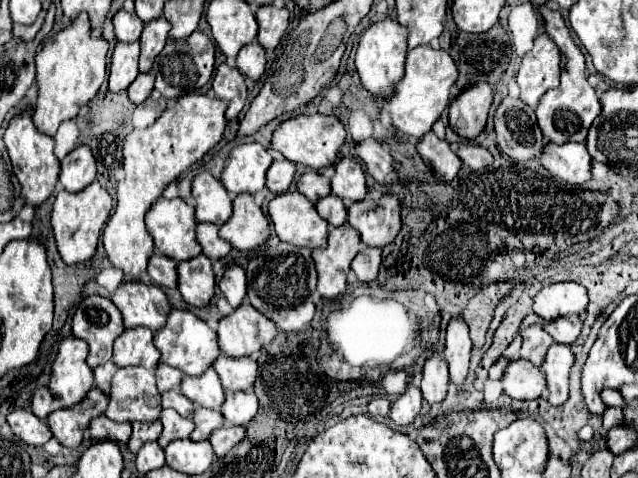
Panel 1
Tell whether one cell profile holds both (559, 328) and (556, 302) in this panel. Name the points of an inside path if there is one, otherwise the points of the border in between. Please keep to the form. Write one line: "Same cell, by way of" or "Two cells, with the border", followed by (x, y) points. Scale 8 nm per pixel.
Two cells, with the border (542, 321), (546, 320), (550, 322), (554, 319), (566, 318), (568, 315), (571, 314), (576, 314), (579, 316)

